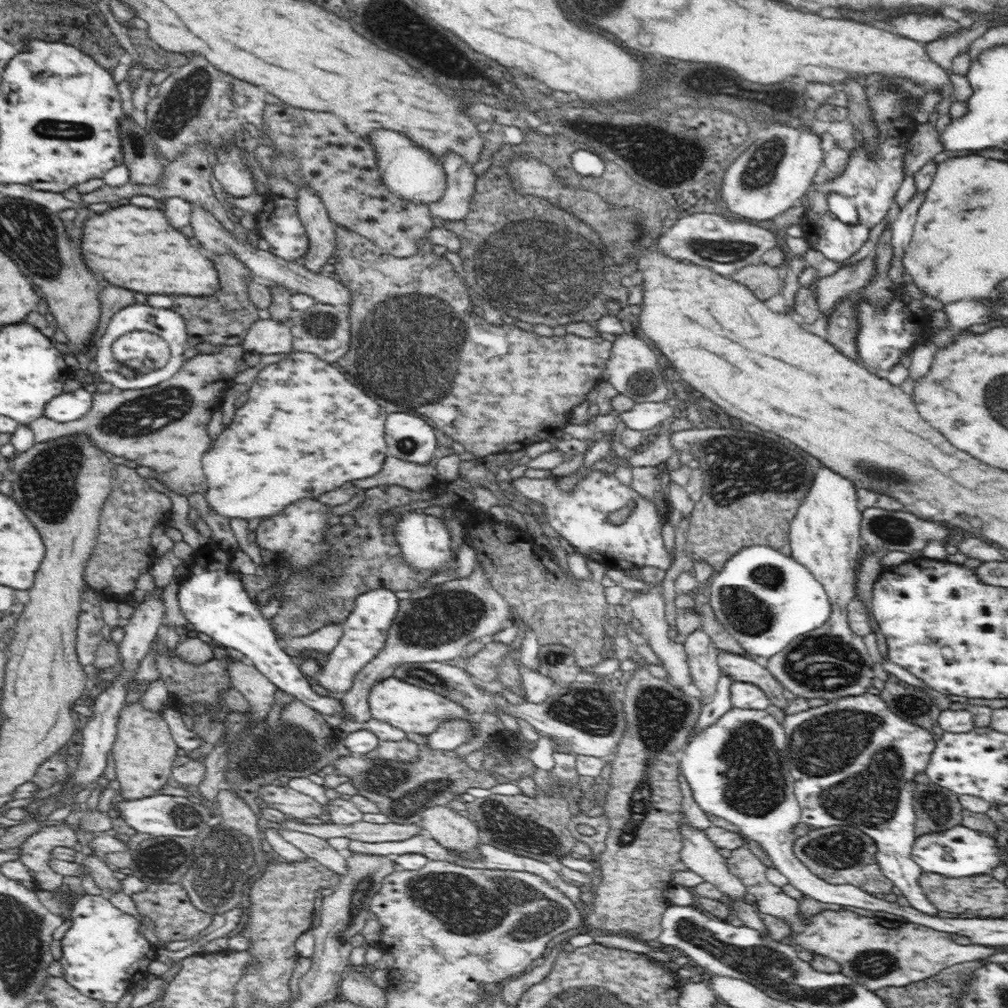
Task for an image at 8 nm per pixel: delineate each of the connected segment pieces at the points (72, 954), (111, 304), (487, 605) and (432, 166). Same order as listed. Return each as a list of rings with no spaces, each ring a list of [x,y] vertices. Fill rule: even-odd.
[[[82,895],[73,905],[70,912],[72,926],[68,928],[62,938],[62,958],[59,962],[62,966],[63,979],[79,990],[88,998],[95,998],[101,1002],[116,1002],[128,992],[128,988],[144,979],[150,967],[150,962],[157,958],[157,949],[140,934],[143,924],[134,916],[118,910],[107,898],[100,896]]]
[[[109,285],[100,290],[99,302],[101,303],[101,308],[98,326],[96,331],[93,333],[90,350],[84,356],[85,358],[92,358],[94,360],[96,352],[98,351],[96,340],[106,331],[113,314],[118,312],[122,307],[136,304],[136,298],[134,298],[134,292],[132,292],[132,290]]]
[[[485,572],[472,573],[461,579],[442,582],[434,587],[411,591],[410,596],[399,600],[399,607],[388,629],[383,649],[359,671],[352,689],[342,694],[344,717],[356,722],[368,722],[372,718],[368,706],[370,689],[382,680],[392,677],[394,669],[402,663],[447,662],[464,656],[466,645],[472,640],[486,641],[510,624],[509,604],[493,587]]]
[[[374,129],[366,141],[375,151],[379,178],[394,196],[426,205],[438,202],[444,196],[446,173],[443,161],[432,155],[428,149],[418,147],[414,141],[399,132],[386,129]]]

